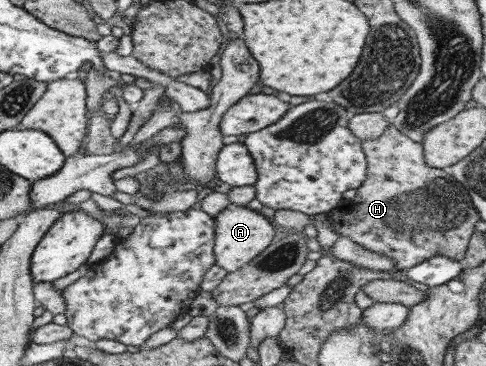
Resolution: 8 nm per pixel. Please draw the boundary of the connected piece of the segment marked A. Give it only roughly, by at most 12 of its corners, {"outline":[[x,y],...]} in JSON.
{"outline":[[246,206],[216,215],[216,264],[247,267],[279,228]]}

